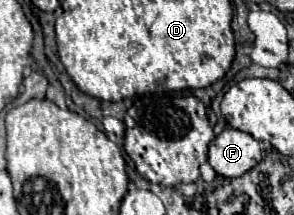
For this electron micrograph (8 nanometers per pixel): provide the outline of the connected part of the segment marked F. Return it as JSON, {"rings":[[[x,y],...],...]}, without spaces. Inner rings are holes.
{"rings":[[[226,127],[212,143],[208,151],[208,163],[222,177],[240,177],[262,159],[260,143],[238,129]]]}

